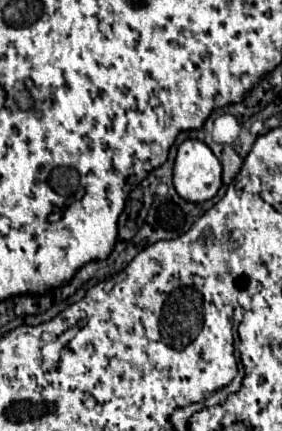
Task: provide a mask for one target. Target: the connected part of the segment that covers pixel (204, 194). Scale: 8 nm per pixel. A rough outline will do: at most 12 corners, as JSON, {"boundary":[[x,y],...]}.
{"boundary":[[198,139],[178,147],[174,189],[190,201],[212,199],[222,165]]}

